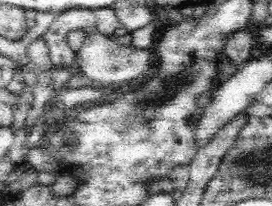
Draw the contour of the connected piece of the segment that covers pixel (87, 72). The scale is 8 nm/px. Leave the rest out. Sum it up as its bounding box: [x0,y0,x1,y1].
[75,33,155,86]

